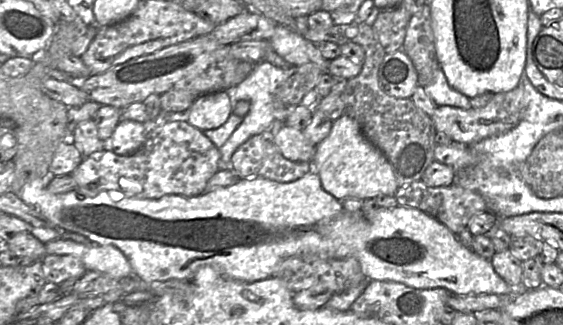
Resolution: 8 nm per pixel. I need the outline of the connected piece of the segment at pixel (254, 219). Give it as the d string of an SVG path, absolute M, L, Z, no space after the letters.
M313 170L301 178L288 183L277 182L263 177L239 178L229 186L219 187L210 192L203 192L196 196L165 195L160 198L152 199L126 197L125 195L118 195L121 194L119 192L110 191L100 191L95 195L88 195L76 188L66 193L53 194L47 189L47 184L53 177L55 176L48 171L46 176L43 178L37 178L27 182L19 191L18 197L26 205L39 211L54 228L60 231L82 235L95 244L110 245L122 251L131 264L133 270L132 276L137 277L147 286L154 282L191 279L194 274L204 266L212 266L224 276L237 281L254 282L273 276L281 262L288 257L294 255L313 255L333 259L354 257L358 260L366 279L372 281L380 280L400 282L416 289L444 288L451 294L456 295L504 295L510 293L512 290L512 287L496 273L491 260L486 259L475 253L473 250L464 247L458 241L456 234L434 217L419 209L400 205L394 208L379 208L372 217L367 217L364 213L363 215L358 215L347 212L342 207L341 202L322 187L318 173Z

